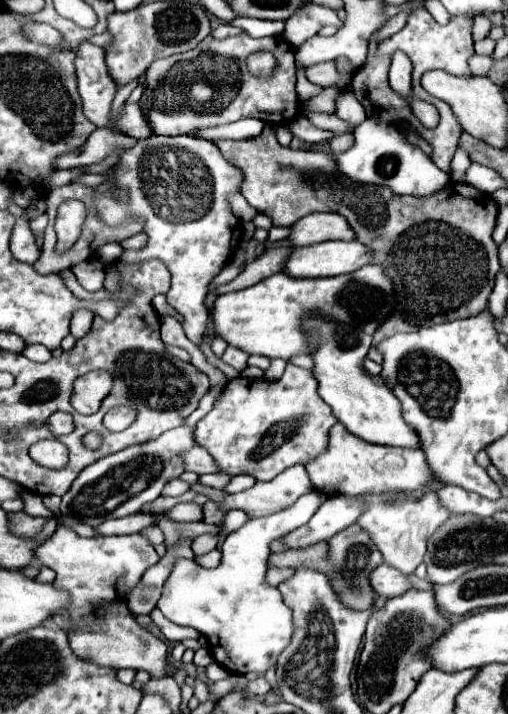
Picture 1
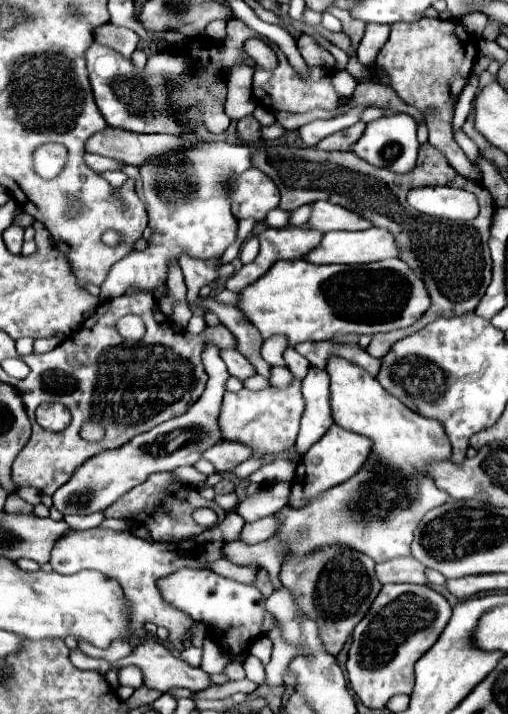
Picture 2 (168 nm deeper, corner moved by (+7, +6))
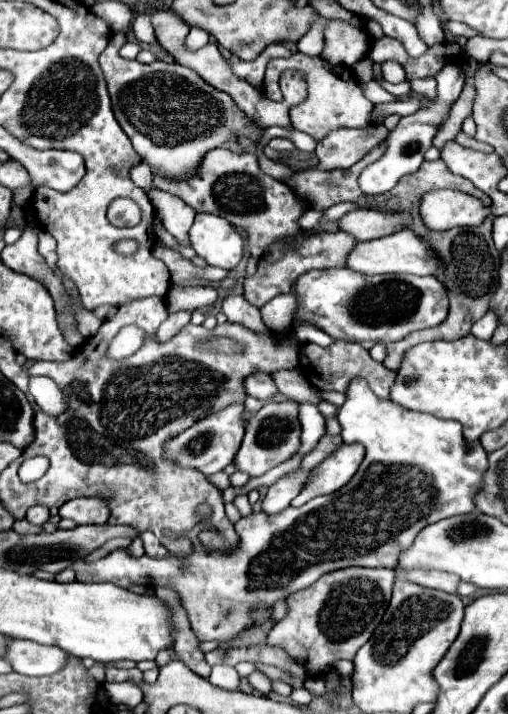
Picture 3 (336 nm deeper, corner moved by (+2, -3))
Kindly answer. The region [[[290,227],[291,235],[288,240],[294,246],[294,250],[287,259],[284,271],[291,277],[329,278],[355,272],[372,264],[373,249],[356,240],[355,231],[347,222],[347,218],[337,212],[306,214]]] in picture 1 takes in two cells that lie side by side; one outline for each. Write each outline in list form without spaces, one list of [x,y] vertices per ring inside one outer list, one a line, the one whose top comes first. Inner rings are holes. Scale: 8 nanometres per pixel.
[[[317,212],[304,215],[291,226],[289,241],[294,247],[310,246],[325,241],[351,241],[355,231],[347,218],[337,212]]]
[[[356,239],[351,241],[325,241],[310,246],[294,247],[285,264],[284,271],[291,277],[299,278],[329,278],[355,272],[363,266],[372,264],[374,251],[371,247],[358,242]]]

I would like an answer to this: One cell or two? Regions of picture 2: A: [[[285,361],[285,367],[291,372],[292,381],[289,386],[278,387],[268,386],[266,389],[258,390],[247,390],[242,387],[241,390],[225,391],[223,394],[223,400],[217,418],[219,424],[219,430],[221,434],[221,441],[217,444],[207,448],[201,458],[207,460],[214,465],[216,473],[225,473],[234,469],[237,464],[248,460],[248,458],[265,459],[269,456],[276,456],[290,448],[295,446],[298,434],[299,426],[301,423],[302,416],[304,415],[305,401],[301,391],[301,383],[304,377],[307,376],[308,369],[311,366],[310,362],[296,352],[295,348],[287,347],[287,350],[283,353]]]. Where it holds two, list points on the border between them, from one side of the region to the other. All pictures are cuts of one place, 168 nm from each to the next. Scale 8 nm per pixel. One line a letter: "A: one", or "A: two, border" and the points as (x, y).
A: two, border (221, 441), (238, 440), (250, 449), (251, 456)

